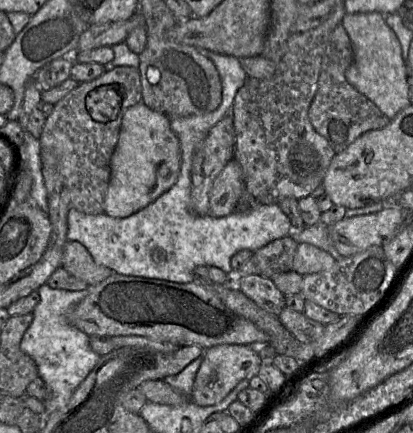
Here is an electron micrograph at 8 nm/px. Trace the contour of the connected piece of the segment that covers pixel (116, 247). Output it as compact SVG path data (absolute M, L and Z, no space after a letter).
M202 48L197 50L202 56L208 58L215 66L221 83L221 102L212 112L203 115L190 115L186 117L171 118L171 129L180 143L181 164L178 178L174 185L161 194L156 200L145 208L125 218L108 216L105 213L92 215L83 213L71 207L67 217L67 241L77 241L84 245L94 261L114 272L122 275L163 279L176 283L189 283L194 281L194 269L197 266L215 266L225 273L234 276L231 258L237 252L248 249L252 252L267 245L275 239L289 234L290 221L279 204L250 204L247 208L235 209L224 217L215 218L210 215L197 215L190 208L191 193L191 166L193 155L208 134L209 130L224 116L230 113L234 97L240 87L245 83L247 75L241 67L237 57L214 53Z

